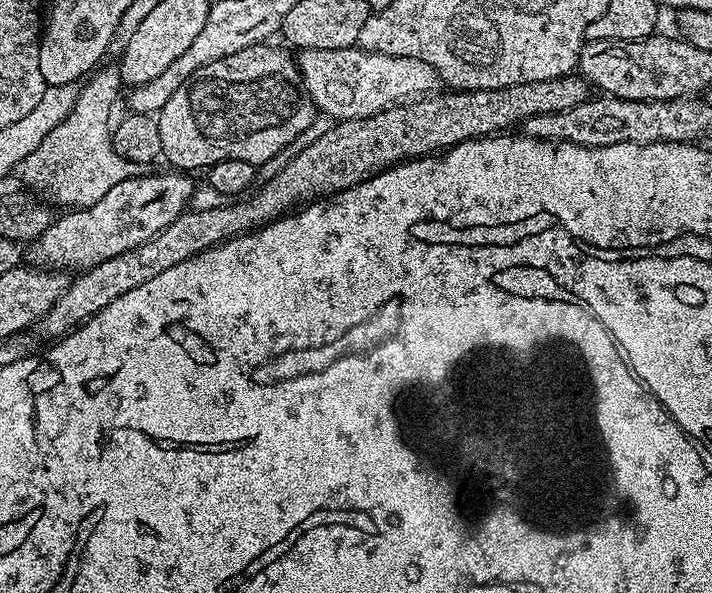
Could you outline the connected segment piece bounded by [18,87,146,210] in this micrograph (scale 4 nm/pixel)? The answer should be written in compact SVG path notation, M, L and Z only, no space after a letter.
M81 87L68 116L58 122L58 126L42 138L42 144L18 165L18 174L20 172L24 179L23 187L49 201L65 204L65 209L75 210L94 206L94 202L106 198L107 192L118 186L118 182L145 175L145 165L130 162L113 150L114 128L111 123L108 125L111 116L112 100L106 93Z

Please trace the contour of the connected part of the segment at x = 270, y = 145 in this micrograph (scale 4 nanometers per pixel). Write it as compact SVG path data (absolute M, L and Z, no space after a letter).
M275 43L255 44L246 50L238 50L238 54L230 54L226 58L218 58L218 62L210 62L210 66L202 66L187 80L170 102L162 106L158 113L158 134L162 134L162 156L169 160L176 170L207 170L226 158L242 158L242 162L250 162L263 166L272 160L283 148L288 148L308 127L312 119L318 116L312 99L302 87L300 69L293 53L287 47L275 48Z

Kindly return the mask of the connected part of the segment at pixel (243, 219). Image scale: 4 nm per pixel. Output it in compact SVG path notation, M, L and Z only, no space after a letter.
M569 74L546 82L530 82L509 88L442 92L413 98L366 118L333 123L333 128L314 137L297 156L290 157L277 170L276 176L270 177L264 185L261 183L251 194L235 202L218 203L210 210L192 208L183 212L170 222L170 226L166 226L166 230L154 234L154 238L130 250L122 250L122 254L106 258L106 262L98 262L98 266L83 269L77 275L80 277L69 283L62 298L58 298L58 302L46 310L44 317L36 321L34 332L45 336L48 342L67 336L72 329L79 328L85 320L110 306L114 298L126 294L126 290L134 290L142 286L142 282L150 282L150 278L170 270L170 266L178 266L178 262L186 262L186 258L194 258L207 248L215 248L245 232L258 230L297 206L353 188L385 168L409 158L436 154L467 140L500 134L535 116L569 112L589 99L590 85L583 76Z

